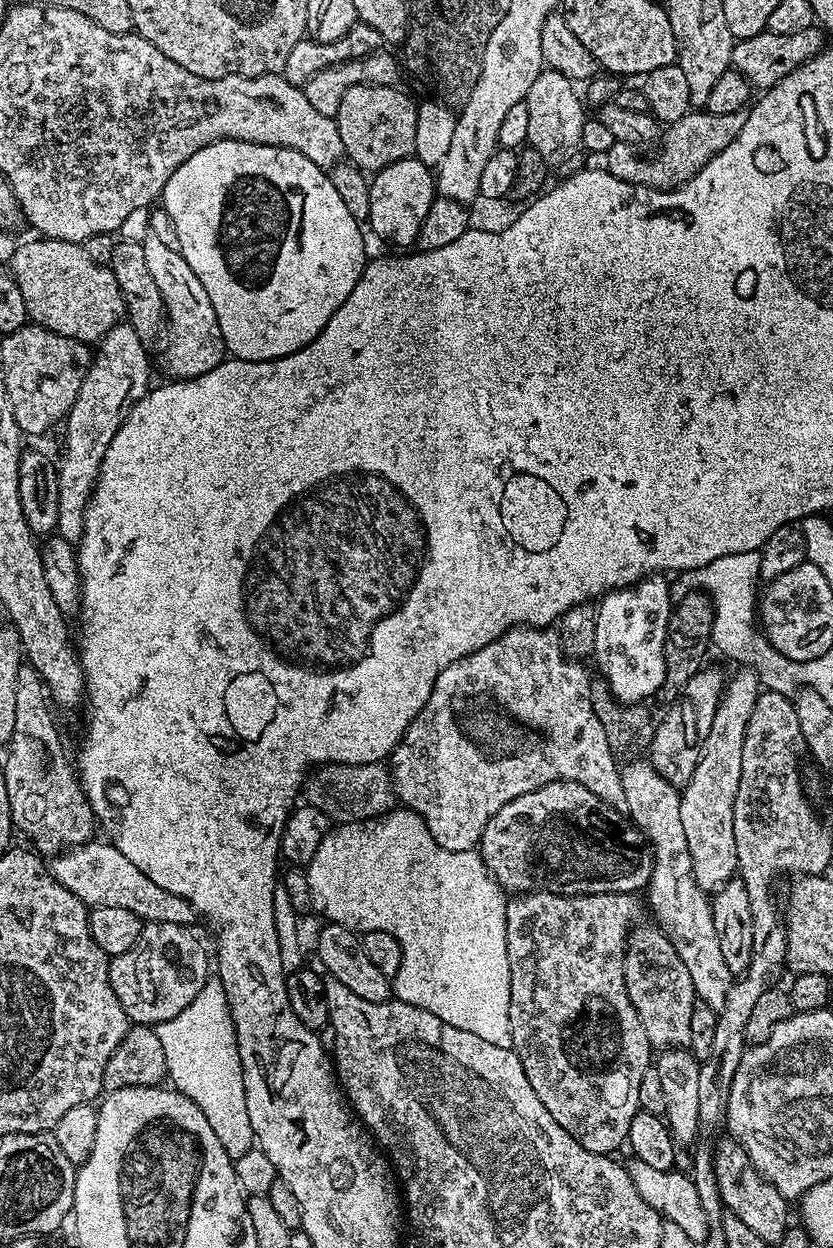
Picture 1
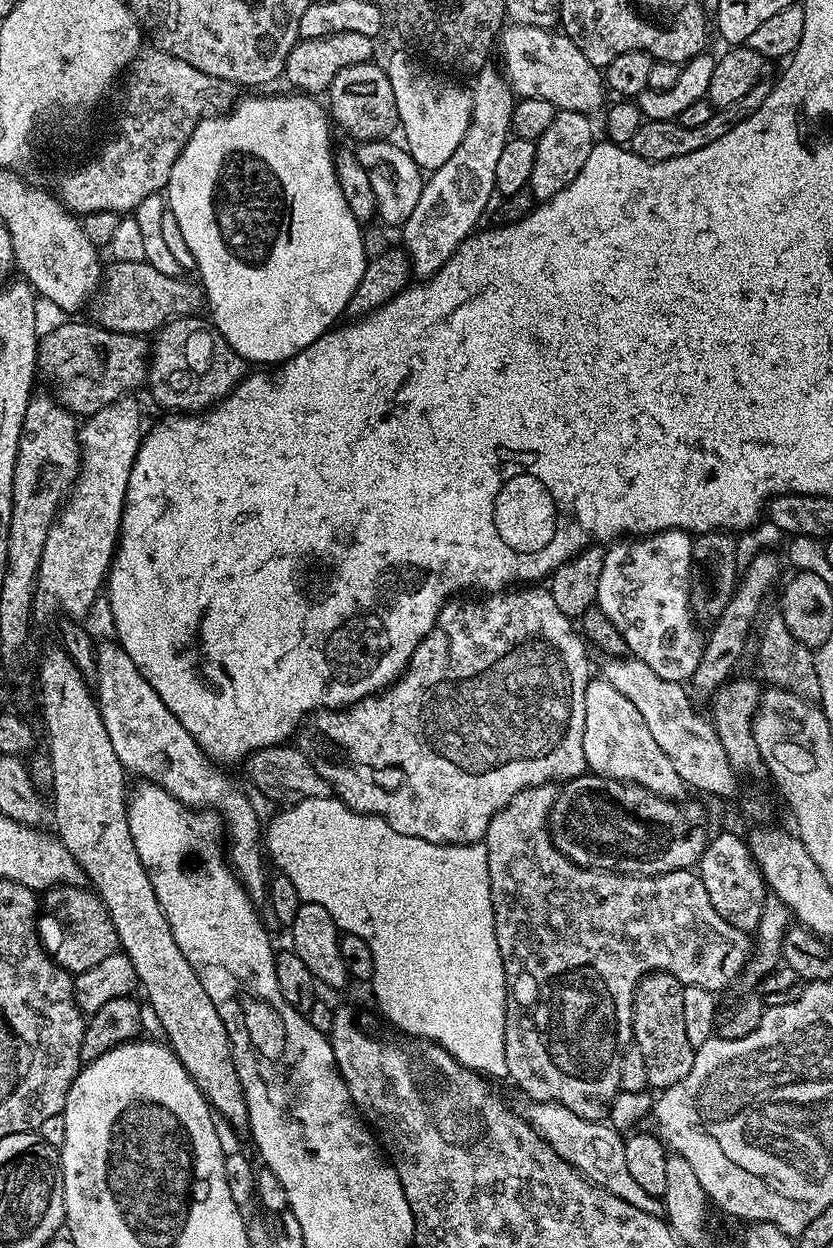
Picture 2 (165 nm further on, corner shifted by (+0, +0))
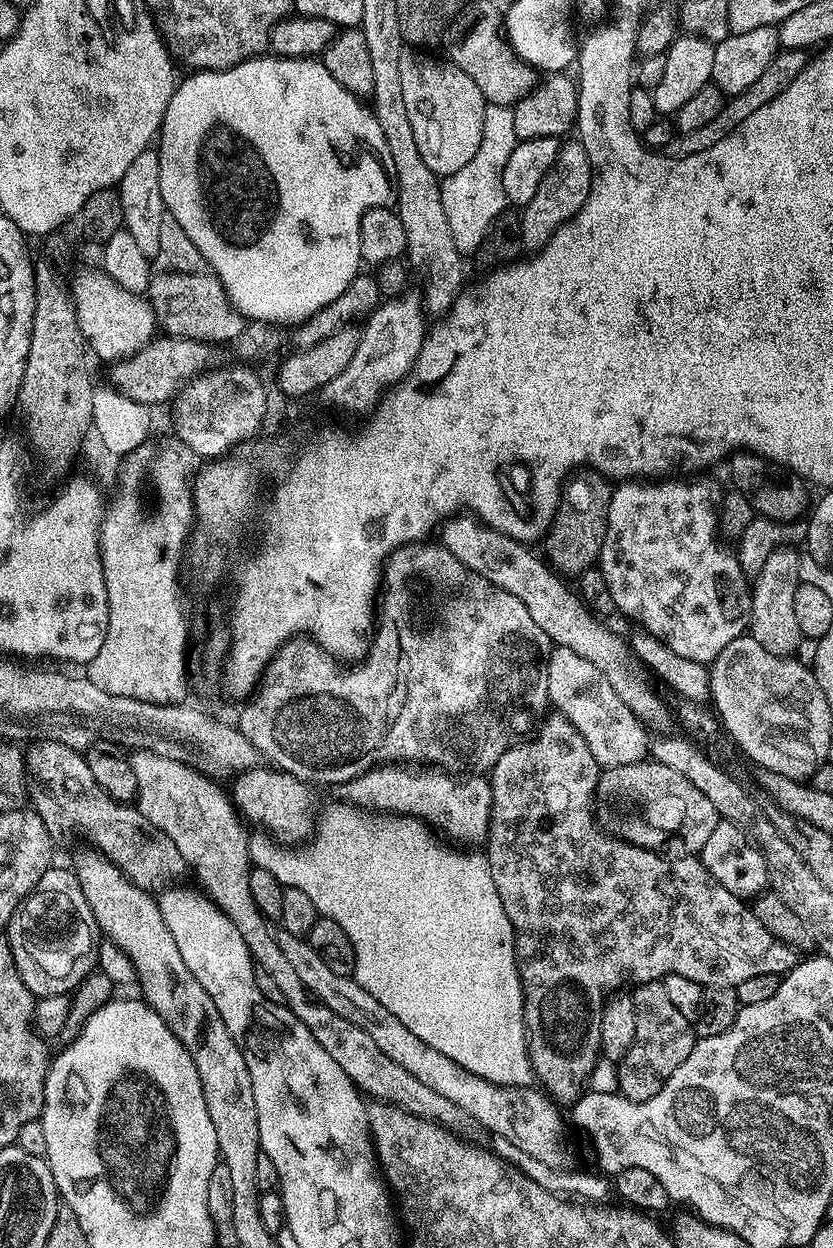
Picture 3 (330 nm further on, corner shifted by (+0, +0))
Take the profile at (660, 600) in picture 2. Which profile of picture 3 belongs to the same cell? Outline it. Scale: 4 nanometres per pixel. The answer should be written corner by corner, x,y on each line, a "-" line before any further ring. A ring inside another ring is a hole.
632,478
621,483
613,491
612,500
608,503
608,529
604,546
600,551
598,567
604,572
606,586
610,586
610,594
614,594
614,602
621,613
625,612
632,620
637,620
639,627
645,632
649,632
654,638
658,638
674,654
680,654
682,658
688,658
690,662
696,662
705,666
711,665
716,660
730,642
734,642
738,637
745,635
749,631
752,619
752,588
750,578
742,570
739,555
735,551
727,552
722,545
716,541
718,537
718,508
715,503
711,504
712,492
704,484
692,480
696,478
684,478
688,480
668,480
665,484
652,484
656,482
641,482

